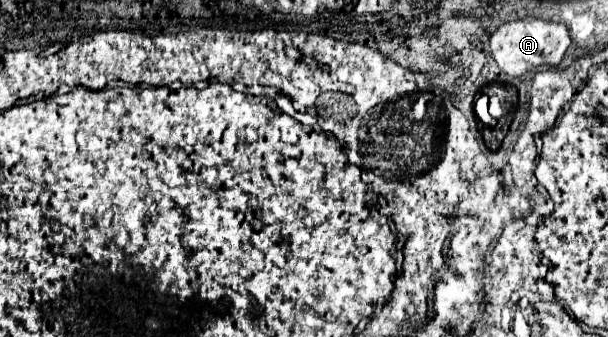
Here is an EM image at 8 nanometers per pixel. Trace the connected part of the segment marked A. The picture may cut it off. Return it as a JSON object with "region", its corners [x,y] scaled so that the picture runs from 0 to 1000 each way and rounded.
{"region":[[[875,50],[829,68],[806,104],[809,169],[836,228],[859,228],[872,205],[914,199],[921,193],[934,139],[938,139],[938,104],[928,68],[908,68]]]}

